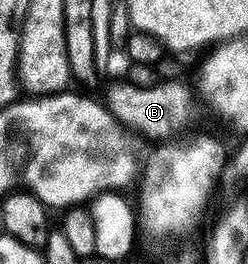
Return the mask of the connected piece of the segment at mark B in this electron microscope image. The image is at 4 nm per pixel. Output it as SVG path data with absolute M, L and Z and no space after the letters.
M127 79L117 81L103 96L109 114L124 125L126 130L146 137L152 143L169 143L177 137L193 121L197 113L197 105L193 102L193 93L181 81L158 80L151 87L135 87Z

